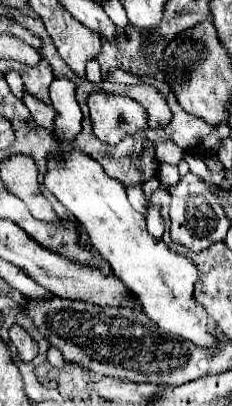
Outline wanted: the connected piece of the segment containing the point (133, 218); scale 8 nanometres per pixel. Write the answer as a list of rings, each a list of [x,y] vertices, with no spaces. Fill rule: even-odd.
[[[60,141],[60,155],[64,157],[64,165],[54,161],[48,163],[48,173],[44,177],[46,189],[52,191],[58,201],[80,221],[82,229],[92,241],[92,247],[102,253],[112,271],[130,287],[132,293],[138,295],[144,313],[158,323],[160,329],[180,335],[202,347],[212,347],[212,331],[216,331],[216,327],[210,323],[204,309],[192,299],[198,277],[196,265],[186,255],[172,251],[162,239],[156,239],[146,231],[144,215],[130,207],[124,185],[108,177],[102,165],[98,165],[86,153],[74,149],[70,141]]]

